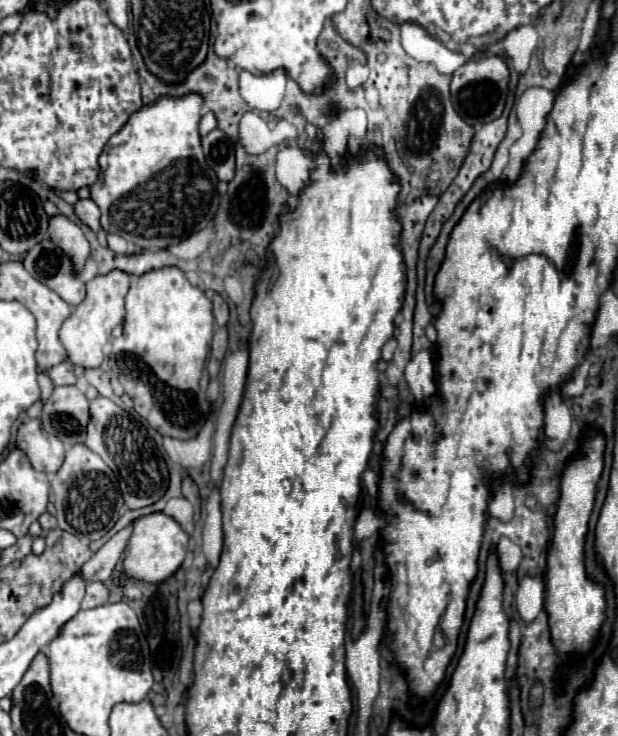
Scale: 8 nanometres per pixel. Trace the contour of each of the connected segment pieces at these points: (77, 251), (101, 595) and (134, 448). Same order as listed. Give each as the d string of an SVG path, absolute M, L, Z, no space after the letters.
M59 213L49 219L49 237L53 237L53 241L57 241L73 261L77 261L77 273L81 273L85 259L89 257L89 241L81 227Z
M99 581L87 583L87 593L85 593L85 599L81 603L81 609L91 609L91 607L97 607L97 605L105 605L107 597L109 597L109 591L103 583L99 583Z
M97 397L95 401L91 401L91 419L87 427L85 445L113 469L113 473L117 475L125 505L129 509L149 507L165 495L169 487L169 471L155 441L149 437L145 425L139 419L123 411L111 399Z

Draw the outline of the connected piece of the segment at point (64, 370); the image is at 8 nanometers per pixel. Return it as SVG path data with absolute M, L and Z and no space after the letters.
M63 361L61 365L55 365L43 373L51 377L53 385L75 385L75 379L77 379L73 373L73 365L69 361Z

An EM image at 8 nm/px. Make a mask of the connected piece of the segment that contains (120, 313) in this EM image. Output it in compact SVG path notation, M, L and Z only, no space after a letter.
M111 271L107 275L97 275L87 283L87 297L81 305L75 307L75 311L65 319L59 339L69 355L69 361L73 365L79 365L83 369L97 369L103 363L103 347L111 337L111 331L123 321L125 307L123 297L127 295L131 275L123 271Z

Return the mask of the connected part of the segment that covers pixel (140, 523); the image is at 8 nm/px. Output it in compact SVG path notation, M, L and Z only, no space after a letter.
M151 513L133 521L133 535L127 545L123 569L129 579L145 583L161 583L181 567L187 551L189 551L189 535L181 529L181 525L175 519L167 517L165 513Z

